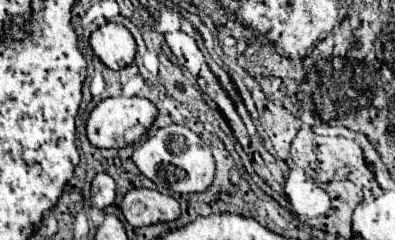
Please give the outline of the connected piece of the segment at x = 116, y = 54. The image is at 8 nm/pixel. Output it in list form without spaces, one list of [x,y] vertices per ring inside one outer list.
[[[105,23],[91,33],[89,45],[103,65],[109,69],[121,69],[133,63],[135,39],[133,35],[117,23]]]

